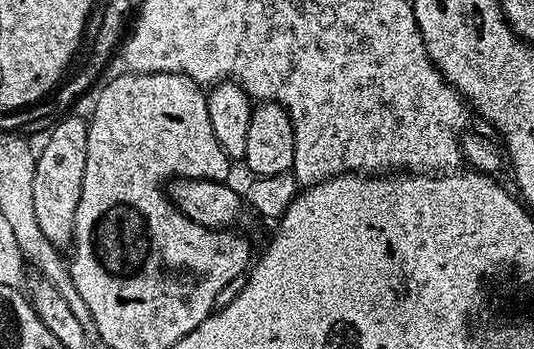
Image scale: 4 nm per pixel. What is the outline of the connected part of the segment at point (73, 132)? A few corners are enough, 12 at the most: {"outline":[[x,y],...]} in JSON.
{"outline":[[72,115],[37,154],[34,217],[59,249],[81,201],[87,120]]}

